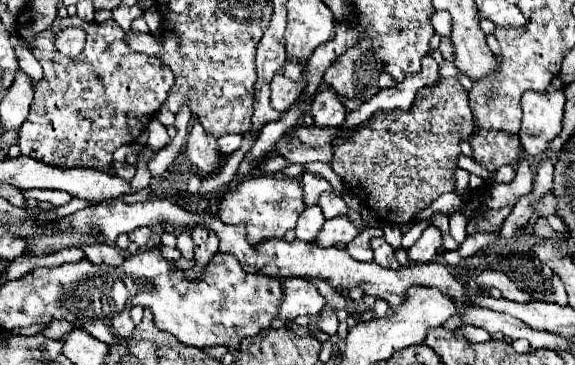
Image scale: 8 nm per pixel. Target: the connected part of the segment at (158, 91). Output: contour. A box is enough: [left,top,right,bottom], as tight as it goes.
[19,16,173,170]

